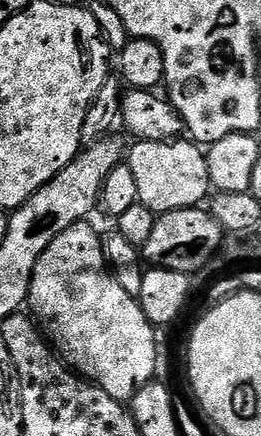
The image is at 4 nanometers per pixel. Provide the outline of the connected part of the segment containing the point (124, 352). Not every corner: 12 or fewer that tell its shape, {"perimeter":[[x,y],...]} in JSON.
{"perimeter":[[69,227],[29,309],[68,366],[129,403],[156,380],[157,329],[100,234]]}

